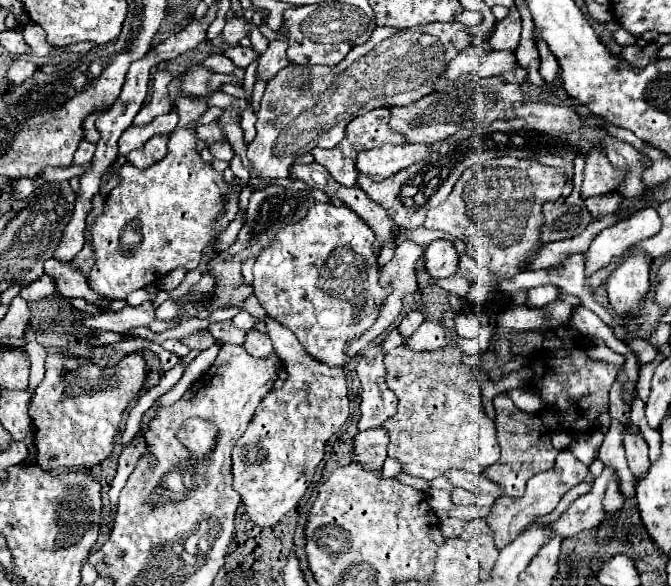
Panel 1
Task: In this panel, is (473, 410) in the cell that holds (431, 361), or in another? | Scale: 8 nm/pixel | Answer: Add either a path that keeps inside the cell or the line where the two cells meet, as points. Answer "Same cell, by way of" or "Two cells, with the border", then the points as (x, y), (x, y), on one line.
Same cell, by way of (451, 387)

